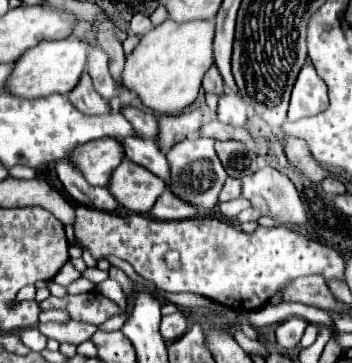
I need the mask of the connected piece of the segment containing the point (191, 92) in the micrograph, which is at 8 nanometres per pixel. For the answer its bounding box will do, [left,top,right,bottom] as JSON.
[123,18,215,114]

